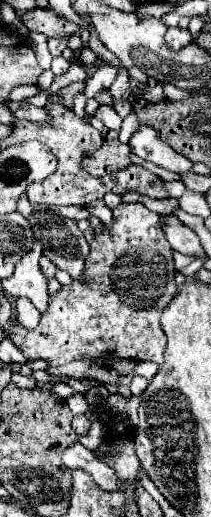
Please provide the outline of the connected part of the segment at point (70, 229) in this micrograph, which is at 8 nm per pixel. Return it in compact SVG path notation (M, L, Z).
M40 211L30 215L34 235L42 241L44 255L62 271L68 271L72 279L80 279L84 273L84 257L90 251L88 241L76 227L76 221Z

